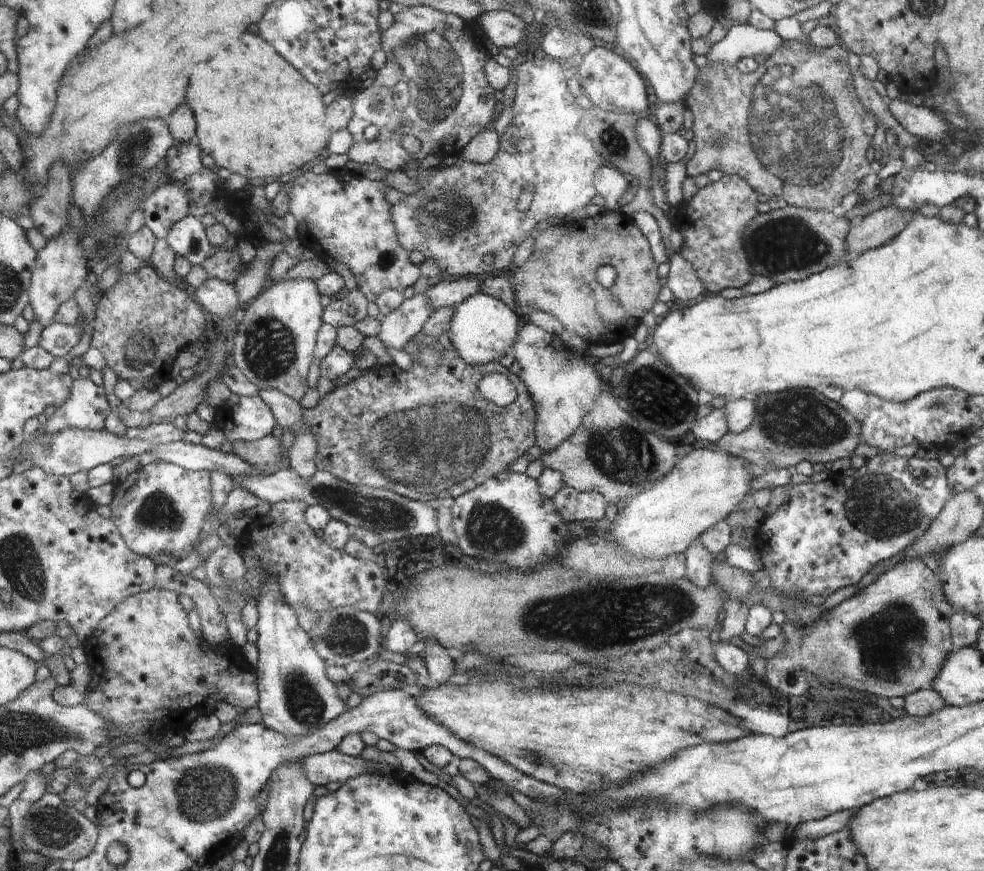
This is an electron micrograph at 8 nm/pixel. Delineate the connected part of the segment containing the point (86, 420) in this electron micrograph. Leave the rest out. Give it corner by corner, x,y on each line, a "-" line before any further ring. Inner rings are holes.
80,377
74,380
66,402
47,418
45,432
55,433
65,428
102,430
111,412
104,387

